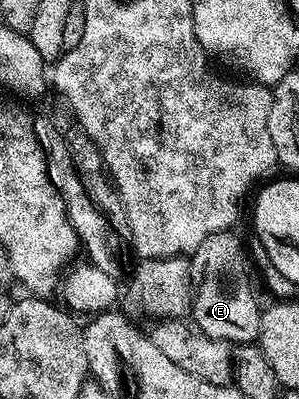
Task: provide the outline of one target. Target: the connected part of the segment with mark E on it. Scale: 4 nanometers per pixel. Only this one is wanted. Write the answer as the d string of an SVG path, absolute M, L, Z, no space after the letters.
M234 231L209 234L205 242L190 257L193 288L193 324L196 329L209 334L214 340L225 340L232 345L258 341L261 304L255 301L251 289L249 256Z

